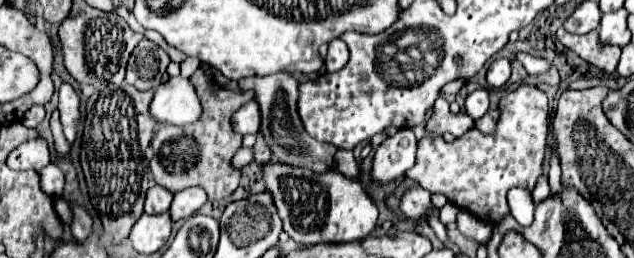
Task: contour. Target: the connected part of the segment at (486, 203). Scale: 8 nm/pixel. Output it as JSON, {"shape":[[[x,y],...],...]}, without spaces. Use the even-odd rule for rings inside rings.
{"shape":[[[533,85],[519,87],[517,91],[505,95],[499,107],[501,107],[501,117],[491,135],[485,135],[477,129],[469,129],[465,135],[461,135],[453,143],[447,143],[441,136],[423,137],[417,149],[417,163],[413,165],[413,171],[409,169],[407,173],[407,177],[411,177],[417,185],[427,189],[429,193],[443,193],[459,209],[465,209],[489,223],[497,223],[501,217],[509,215],[509,205],[505,195],[511,187],[533,189],[539,175],[543,175],[541,163],[545,157],[545,145],[547,145],[547,133],[549,133],[547,95],[539,91],[537,87]]]}

